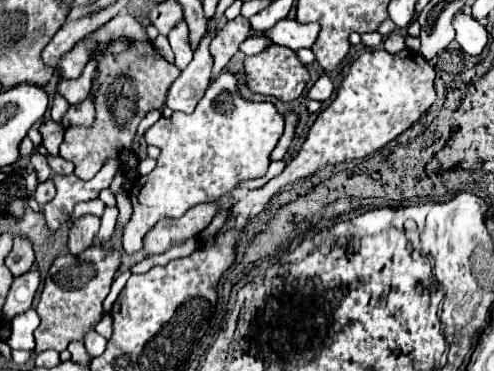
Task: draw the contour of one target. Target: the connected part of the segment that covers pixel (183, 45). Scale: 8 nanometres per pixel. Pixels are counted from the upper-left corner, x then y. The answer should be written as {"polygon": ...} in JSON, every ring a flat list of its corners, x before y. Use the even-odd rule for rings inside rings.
{"polygon":[[185,22,177,24,171,32,169,32,169,44,175,52,175,66,179,66,179,70,183,70,189,62,191,62,191,56,193,56,193,50,191,50,191,44,189,44,189,28]]}

